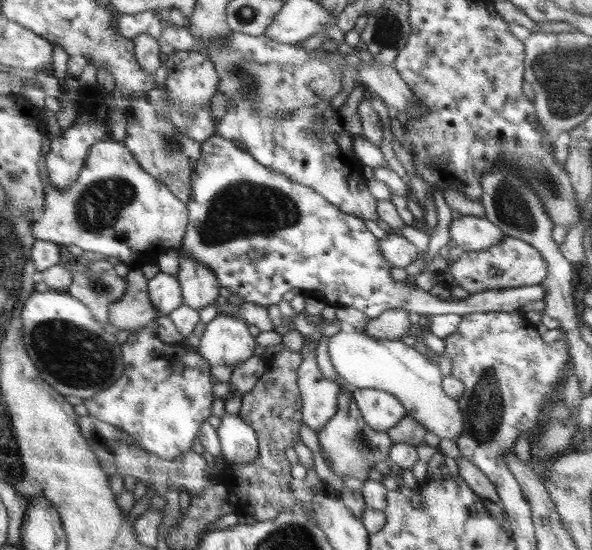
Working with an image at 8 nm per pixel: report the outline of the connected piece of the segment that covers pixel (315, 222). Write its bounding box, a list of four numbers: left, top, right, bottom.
[178,134,545,319]

